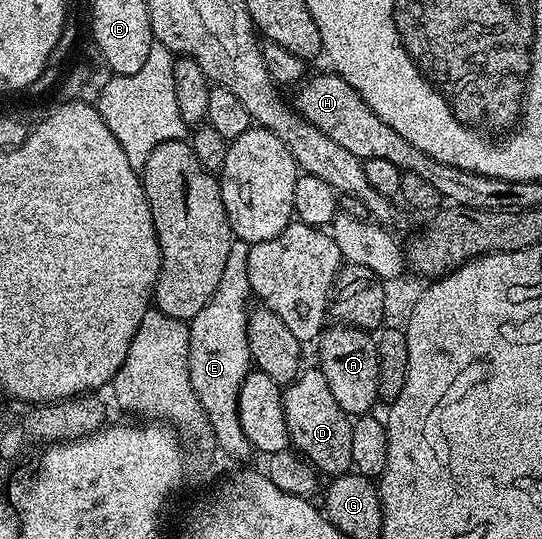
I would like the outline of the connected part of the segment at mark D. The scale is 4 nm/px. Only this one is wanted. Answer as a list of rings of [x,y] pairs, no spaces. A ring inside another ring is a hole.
[[[304,368],[294,381],[283,389],[283,414],[291,436],[291,445],[320,474],[338,475],[352,472],[352,418],[340,407],[337,399],[333,399],[333,391],[329,391],[329,383],[322,369]]]

